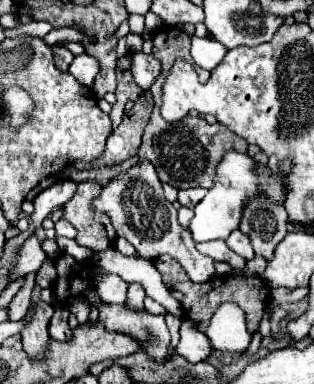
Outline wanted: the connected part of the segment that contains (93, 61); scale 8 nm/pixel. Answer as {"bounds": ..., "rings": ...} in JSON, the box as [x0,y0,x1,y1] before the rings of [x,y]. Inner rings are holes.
{"bounds":[69,54,99,86],"rings":[[[81,54],[81,56],[75,56],[73,64],[69,66],[69,72],[83,86],[93,86],[95,76],[99,74],[99,62],[97,62],[97,58],[93,58],[89,54]]]}

